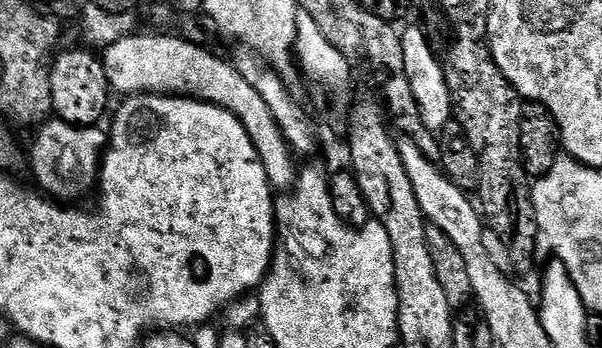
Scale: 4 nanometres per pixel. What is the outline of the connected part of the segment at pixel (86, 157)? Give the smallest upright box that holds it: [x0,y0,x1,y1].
[32,120,110,200]

